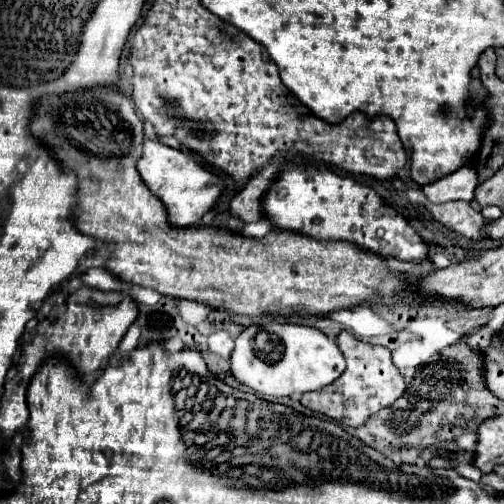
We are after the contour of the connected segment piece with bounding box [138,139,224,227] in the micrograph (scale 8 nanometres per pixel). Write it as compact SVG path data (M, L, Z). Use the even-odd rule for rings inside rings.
M152 139L144 141L144 155L138 161L138 173L146 187L164 201L168 217L176 227L190 227L198 223L224 191L224 183L220 181L220 177L204 169L192 155L186 155Z

